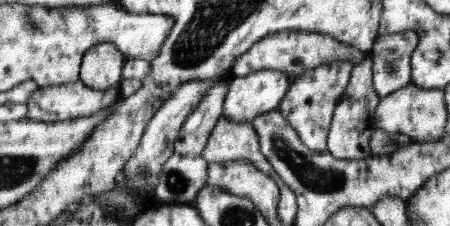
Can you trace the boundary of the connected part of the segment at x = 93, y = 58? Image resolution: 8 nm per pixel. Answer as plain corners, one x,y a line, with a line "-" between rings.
102,41
85,52
80,79
90,88
102,91
118,87
123,80
126,59
113,42

